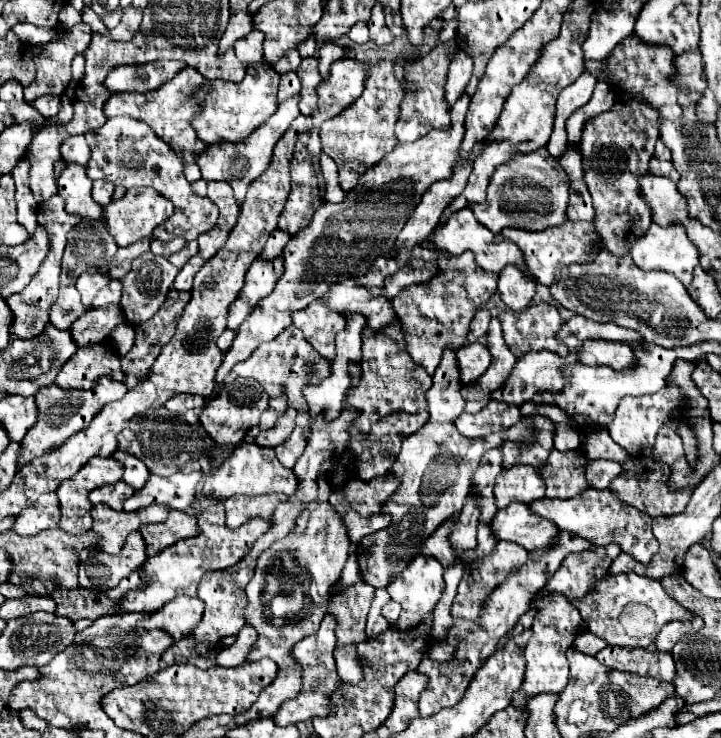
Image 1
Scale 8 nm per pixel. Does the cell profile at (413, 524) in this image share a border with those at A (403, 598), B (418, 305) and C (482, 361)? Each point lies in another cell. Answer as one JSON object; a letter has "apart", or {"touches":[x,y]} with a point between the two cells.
{"A":{"touches":[411,560]},"B":{"touches":[441,358]},"C":{"touches":[457,369]}}

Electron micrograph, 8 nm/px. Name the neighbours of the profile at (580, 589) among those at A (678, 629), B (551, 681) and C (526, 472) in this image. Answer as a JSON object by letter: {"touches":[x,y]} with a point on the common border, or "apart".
{"A":"apart","B":{"touches":[560,593]},"C":"apart"}

